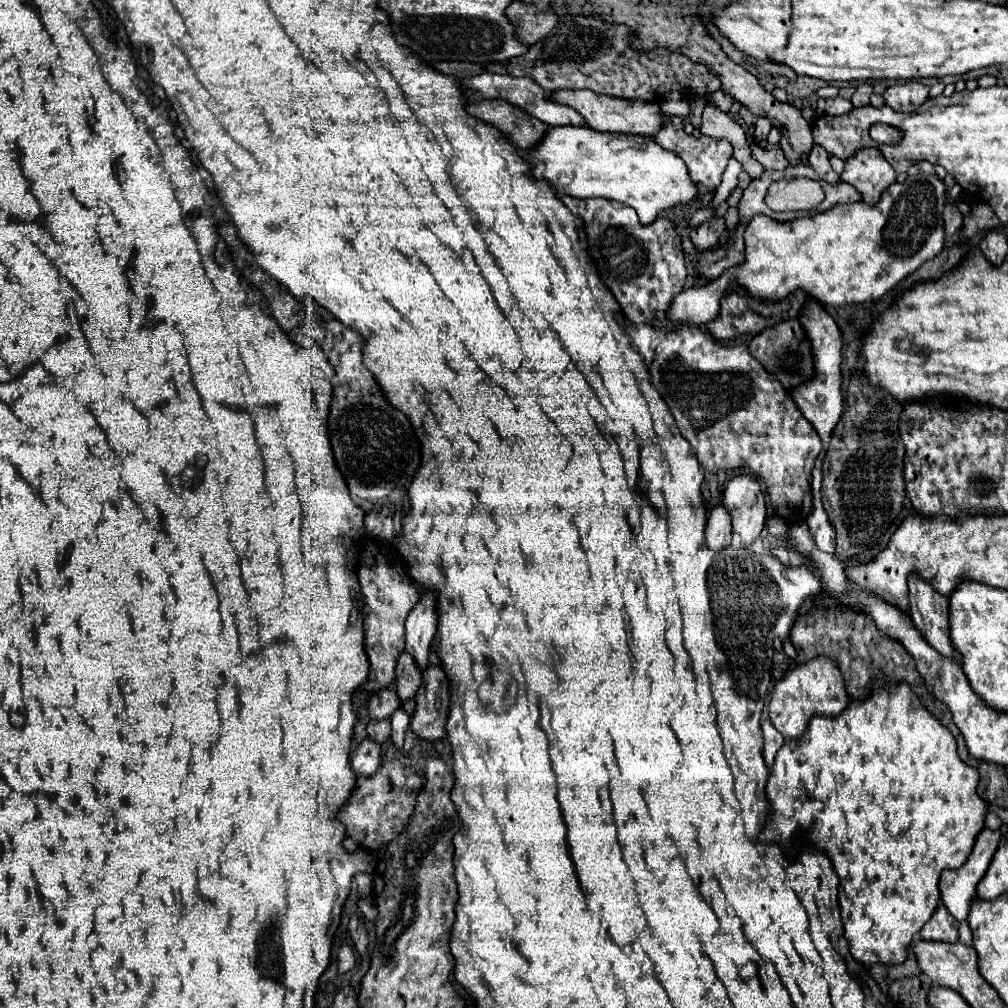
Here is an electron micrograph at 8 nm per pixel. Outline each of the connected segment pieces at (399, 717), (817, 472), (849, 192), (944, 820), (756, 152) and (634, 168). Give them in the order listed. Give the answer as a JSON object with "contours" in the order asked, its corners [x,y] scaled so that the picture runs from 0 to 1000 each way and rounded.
{"contours":[[[[392,704],[392,708],[388,710],[388,716],[390,716],[390,728],[388,728],[388,734],[392,738],[392,742],[400,742],[400,730],[402,730],[402,724],[406,720],[406,710],[400,706],[400,704]]],[[[818,448],[813,450],[811,458],[809,458],[809,464],[807,464],[807,476],[805,476],[805,486],[807,486],[807,506],[805,510],[801,512],[801,520],[803,520],[803,526],[809,534],[809,538],[813,540],[813,544],[816,548],[822,548],[822,550],[828,550],[828,528],[826,528],[826,522],[822,520],[822,514],[818,512],[818,504],[814,500],[814,456],[816,456]]],[[[813,179],[816,188],[818,188],[818,198],[811,204],[811,210],[818,210],[822,206],[826,206],[828,202],[844,202],[844,200],[852,200],[852,190],[848,190],[846,185],[834,181],[834,183],[820,183],[816,179]]],[[[890,677],[886,683],[870,683],[864,687],[862,692],[854,696],[842,696],[840,702],[832,710],[807,710],[801,724],[793,734],[781,734],[775,744],[769,750],[769,758],[765,762],[763,774],[761,774],[761,794],[765,796],[765,810],[761,813],[759,823],[755,825],[757,831],[771,833],[773,837],[779,837],[783,843],[783,851],[789,851],[791,845],[795,845],[797,835],[791,833],[791,827],[799,827],[803,831],[803,839],[809,839],[811,843],[816,843],[826,859],[828,865],[834,871],[832,877],[832,897],[834,897],[834,909],[838,919],[838,931],[842,935],[842,942],[848,952],[856,956],[894,956],[900,948],[900,938],[904,937],[906,929],[916,921],[918,913],[928,905],[932,897],[932,869],[938,861],[951,861],[957,857],[959,849],[965,843],[967,829],[977,821],[977,808],[981,798],[969,788],[971,778],[971,766],[965,760],[959,760],[953,756],[949,748],[949,738],[943,726],[926,710],[922,708],[906,685],[898,677]]],[[[745,143],[745,149],[747,149],[747,157],[751,157],[761,169],[779,169],[783,165],[773,143],[767,147],[755,147]]],[[[545,127],[545,135],[537,139],[537,147],[533,151],[519,151],[519,157],[525,163],[541,161],[541,179],[547,181],[547,185],[555,192],[564,192],[572,196],[606,196],[612,200],[618,200],[626,206],[630,206],[634,220],[638,224],[646,222],[658,208],[664,208],[672,202],[682,202],[688,196],[691,196],[691,183],[686,179],[680,161],[668,153],[666,149],[656,147],[650,137],[630,135],[630,133],[600,133],[586,127]]]]}

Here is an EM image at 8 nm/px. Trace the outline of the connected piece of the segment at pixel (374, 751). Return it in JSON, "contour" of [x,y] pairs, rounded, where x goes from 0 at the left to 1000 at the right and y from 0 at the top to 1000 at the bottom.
{"contour":[[[362,732],[346,750],[346,758],[348,758],[350,766],[356,770],[366,770],[366,768],[374,766],[376,746],[378,746],[376,738],[370,736],[368,732]]]}

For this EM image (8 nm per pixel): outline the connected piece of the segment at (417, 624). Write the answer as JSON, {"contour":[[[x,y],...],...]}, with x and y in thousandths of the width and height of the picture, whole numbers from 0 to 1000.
{"contour":[[[418,589],[414,601],[402,615],[402,647],[406,647],[418,665],[424,663],[426,643],[432,631],[434,615],[430,615],[430,591]]]}

